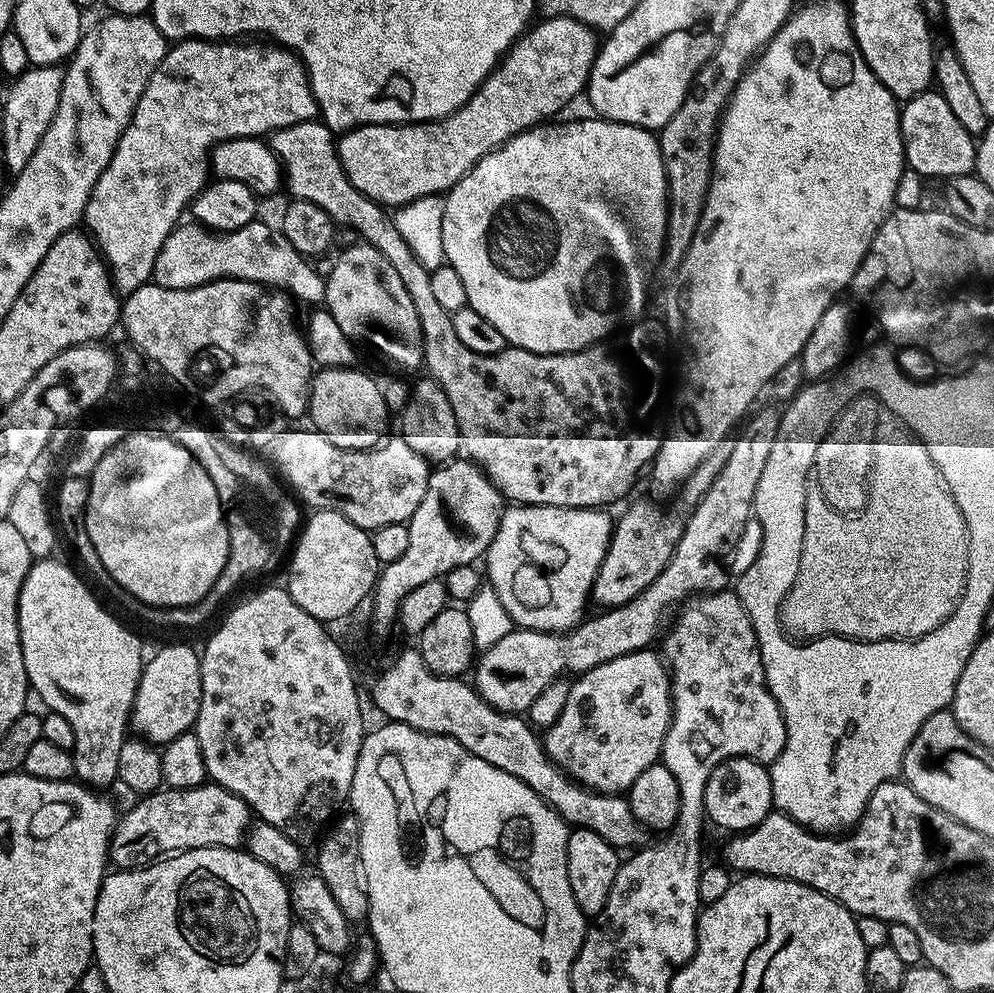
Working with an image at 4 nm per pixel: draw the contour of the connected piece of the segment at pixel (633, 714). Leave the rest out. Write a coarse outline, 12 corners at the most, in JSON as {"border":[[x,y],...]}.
{"border":[[622,654],[571,681],[548,759],[627,793],[661,759],[667,663]]}

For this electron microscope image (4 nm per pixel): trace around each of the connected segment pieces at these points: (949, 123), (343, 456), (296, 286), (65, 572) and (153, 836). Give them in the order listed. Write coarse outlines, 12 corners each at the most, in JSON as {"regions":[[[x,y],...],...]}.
{"regions":[[[946,98],[903,101],[904,162],[925,178],[967,176],[977,141]],[[311,427],[270,443],[309,509],[407,524],[430,464],[392,435],[343,448]],[[177,225],[153,283],[253,281],[323,303],[325,277],[284,232]],[[56,558],[22,582],[31,691],[115,785],[146,653]],[[211,782],[161,787],[117,819],[108,859],[145,868],[240,848],[248,803]]]}

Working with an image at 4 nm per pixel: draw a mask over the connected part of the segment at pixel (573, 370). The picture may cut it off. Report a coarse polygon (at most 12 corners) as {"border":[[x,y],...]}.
{"border":[[319,119],[295,199],[398,270],[463,455],[516,506],[603,509],[658,454],[659,319],[543,356],[458,342]]}

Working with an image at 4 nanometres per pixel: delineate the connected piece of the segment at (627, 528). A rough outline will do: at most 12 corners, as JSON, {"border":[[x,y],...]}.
{"border":[[652,500],[615,521],[590,600],[630,602],[670,562],[685,517]]}

